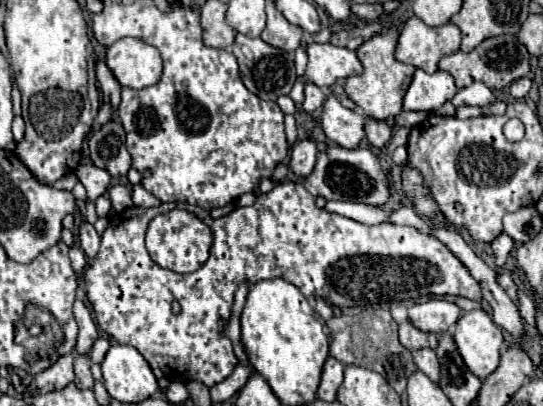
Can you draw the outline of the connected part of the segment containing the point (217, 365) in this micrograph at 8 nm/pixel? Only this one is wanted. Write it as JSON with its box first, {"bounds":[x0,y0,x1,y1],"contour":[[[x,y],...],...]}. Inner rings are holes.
{"bounds":[84,182,482,388],"contour":[[[300,182],[276,184],[272,192],[258,196],[252,206],[234,208],[228,216],[214,218],[208,210],[188,204],[174,204],[176,208],[186,208],[202,218],[210,228],[214,228],[214,246],[210,250],[208,262],[190,274],[178,274],[160,268],[144,246],[144,236],[150,220],[162,212],[170,210],[170,204],[160,208],[138,208],[132,206],[110,218],[108,228],[102,234],[102,244],[98,258],[88,266],[84,280],[88,300],[96,314],[98,326],[118,344],[136,348],[152,366],[158,366],[164,376],[172,382],[202,382],[208,388],[226,380],[238,360],[232,352],[232,340],[226,334],[234,292],[240,282],[260,282],[270,278],[284,278],[296,284],[306,298],[324,298],[330,306],[352,308],[352,306],[384,306],[398,300],[418,300],[428,296],[462,296],[474,302],[482,302],[482,286],[470,274],[470,270],[434,236],[424,236],[412,226],[382,224],[364,226],[356,220],[332,214],[314,204],[314,196]],[[178,300],[182,312],[174,316],[170,312],[172,302]]]}

